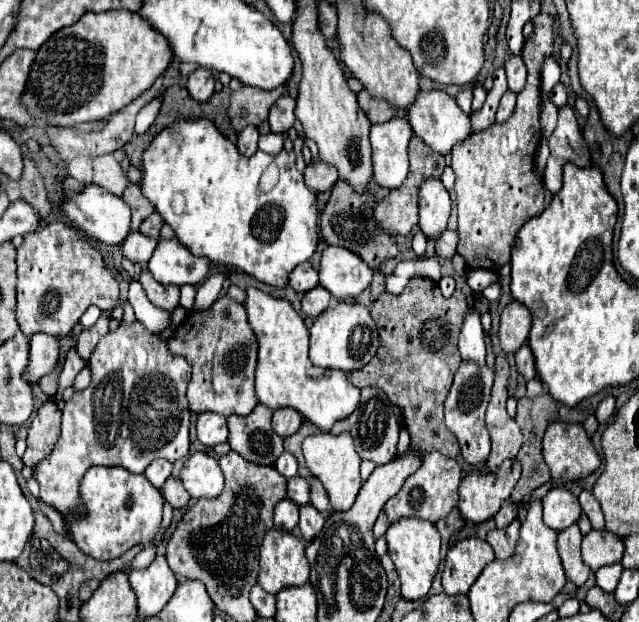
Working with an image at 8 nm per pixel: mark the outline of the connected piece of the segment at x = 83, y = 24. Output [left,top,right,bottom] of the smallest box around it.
[22,9,172,127]

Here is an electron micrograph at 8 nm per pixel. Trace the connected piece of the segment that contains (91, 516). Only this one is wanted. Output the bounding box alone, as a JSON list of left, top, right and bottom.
[64,467,164,561]

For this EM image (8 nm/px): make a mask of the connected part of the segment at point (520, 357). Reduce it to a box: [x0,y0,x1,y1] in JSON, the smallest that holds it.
[514,343,536,381]

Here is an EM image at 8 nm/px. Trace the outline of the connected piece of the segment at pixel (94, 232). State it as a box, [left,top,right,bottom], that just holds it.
[62,183,130,245]

